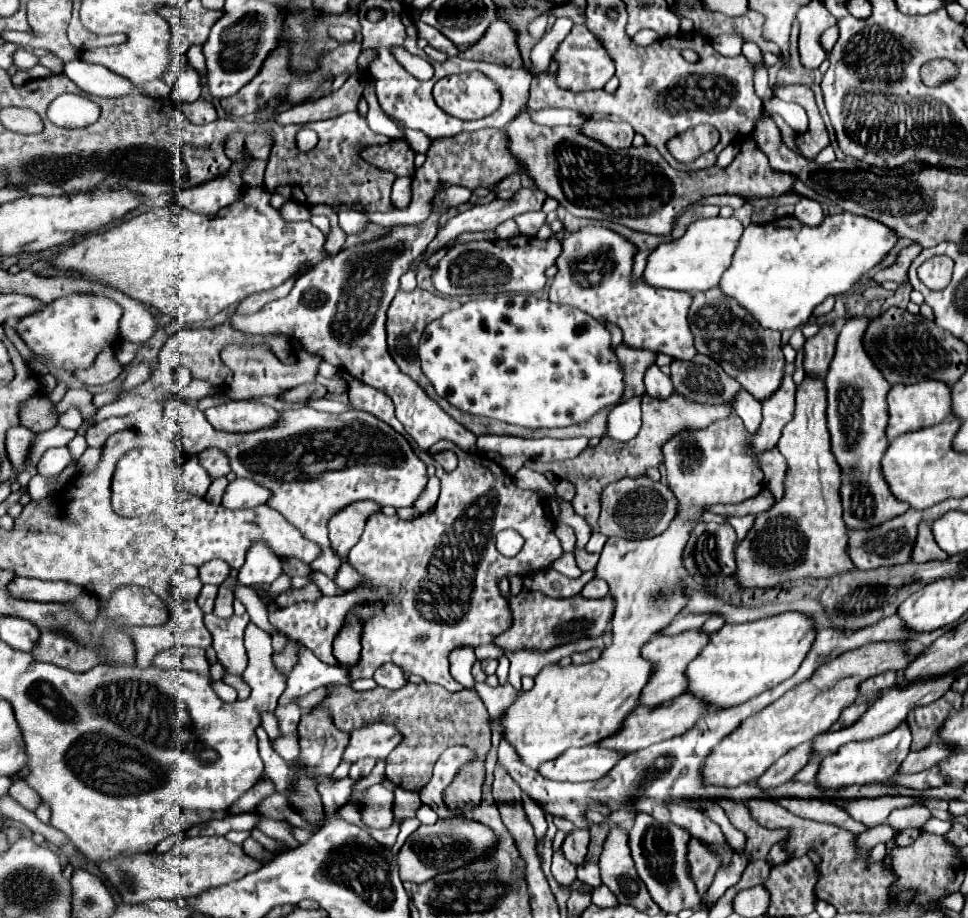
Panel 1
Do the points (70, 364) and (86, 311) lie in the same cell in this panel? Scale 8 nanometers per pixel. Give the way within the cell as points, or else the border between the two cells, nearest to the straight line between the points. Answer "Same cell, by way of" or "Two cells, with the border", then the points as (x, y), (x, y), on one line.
Same cell, by way of (82, 338)

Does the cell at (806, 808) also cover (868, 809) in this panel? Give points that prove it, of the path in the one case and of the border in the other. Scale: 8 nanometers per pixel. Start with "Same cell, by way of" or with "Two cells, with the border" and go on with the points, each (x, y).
Two cells, with the border (836, 802), (839, 806), (845, 807), (845, 810), (849, 811), (850, 817), (853, 817), (857, 822), (862, 822), (868, 828)

